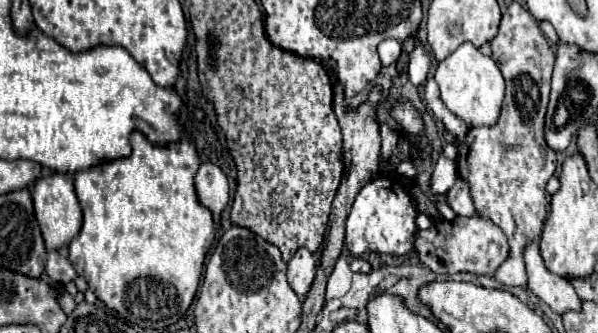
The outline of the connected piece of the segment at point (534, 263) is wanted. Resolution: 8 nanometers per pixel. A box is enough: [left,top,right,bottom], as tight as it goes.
[524,243,582,315]

